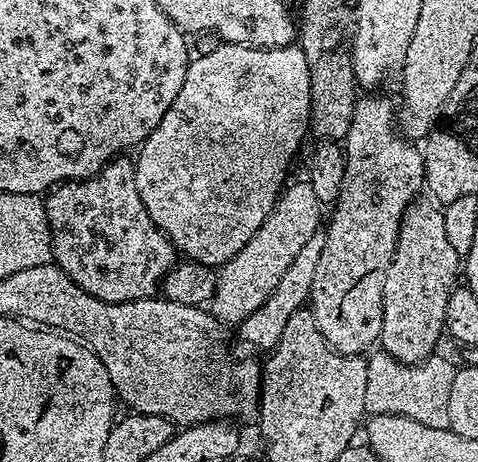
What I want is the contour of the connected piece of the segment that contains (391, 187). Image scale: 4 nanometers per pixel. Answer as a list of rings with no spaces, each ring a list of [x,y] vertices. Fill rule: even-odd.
[[[379,94],[360,95],[356,102],[352,126],[345,139],[345,182],[333,205],[335,213],[331,216],[331,225],[326,225],[325,228],[325,250],[321,250],[321,258],[317,261],[317,275],[313,278],[309,301],[311,313],[315,316],[321,334],[331,348],[345,356],[358,356],[380,343],[385,274],[389,270],[389,262],[393,262],[405,210],[425,188],[424,153],[420,149],[418,152],[415,149],[418,147],[399,131],[396,105],[391,105],[387,96],[375,95]]]

